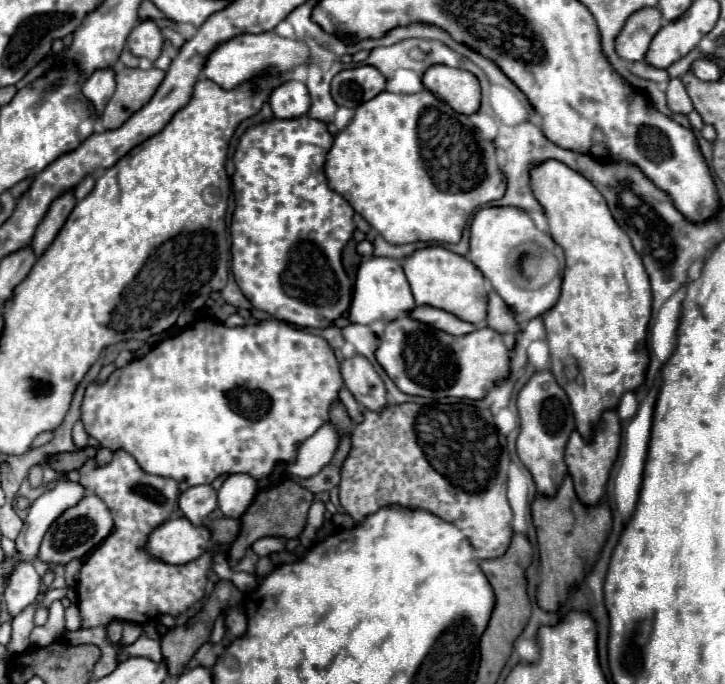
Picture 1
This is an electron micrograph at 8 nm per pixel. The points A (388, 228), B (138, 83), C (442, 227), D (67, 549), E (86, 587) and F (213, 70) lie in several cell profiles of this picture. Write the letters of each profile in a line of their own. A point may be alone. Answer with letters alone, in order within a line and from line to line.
A C
B
D
E
F

